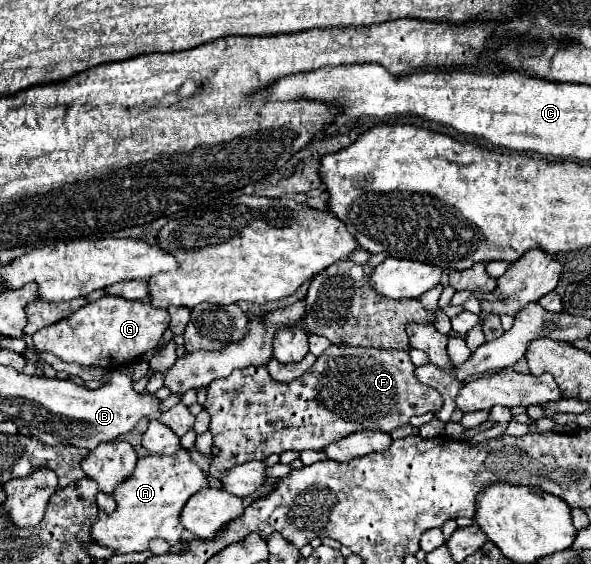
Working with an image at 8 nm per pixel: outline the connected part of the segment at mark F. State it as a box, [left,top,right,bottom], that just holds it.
[204,345,442,479]

